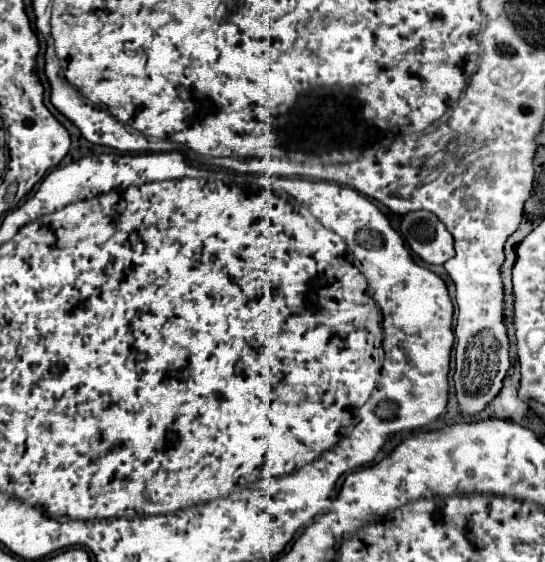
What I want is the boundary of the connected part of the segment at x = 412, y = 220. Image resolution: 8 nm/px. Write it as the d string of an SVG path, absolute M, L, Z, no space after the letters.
M411 211L401 217L399 231L409 243L411 251L417 253L425 263L443 265L455 255L453 235L445 223L429 211Z

